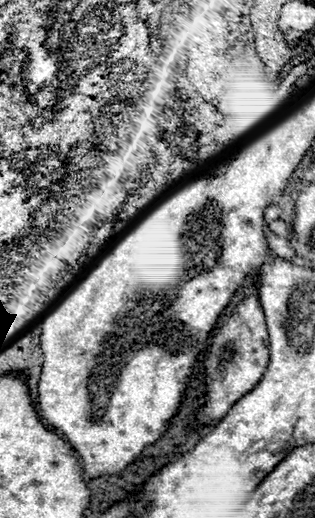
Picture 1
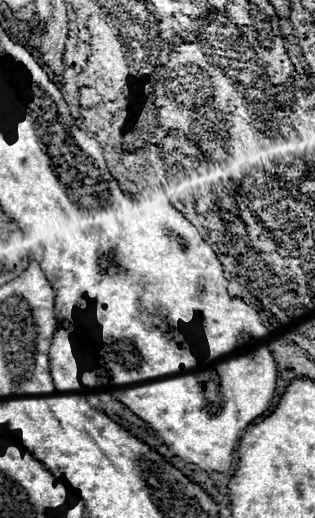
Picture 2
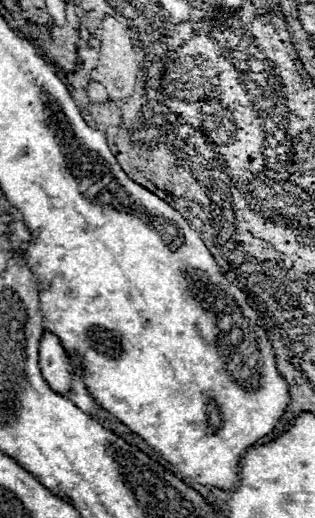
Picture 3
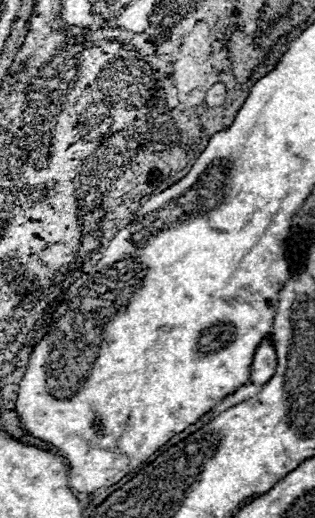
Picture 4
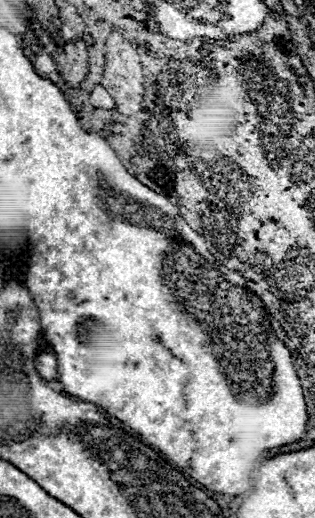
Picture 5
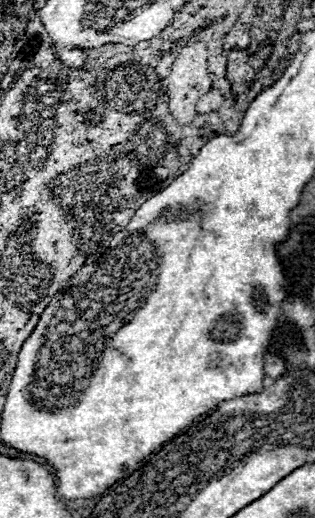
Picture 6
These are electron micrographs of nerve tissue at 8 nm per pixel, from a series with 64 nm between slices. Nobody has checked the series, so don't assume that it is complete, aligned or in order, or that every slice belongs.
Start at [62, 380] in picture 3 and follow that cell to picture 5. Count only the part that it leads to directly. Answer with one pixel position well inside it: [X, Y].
[46, 364]

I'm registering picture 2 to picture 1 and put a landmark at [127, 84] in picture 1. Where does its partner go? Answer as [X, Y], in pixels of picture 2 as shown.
[193, 87]

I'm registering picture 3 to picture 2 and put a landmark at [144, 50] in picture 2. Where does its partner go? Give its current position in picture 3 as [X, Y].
[150, 42]

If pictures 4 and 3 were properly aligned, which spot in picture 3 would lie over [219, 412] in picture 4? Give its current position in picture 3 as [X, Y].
[95, 412]

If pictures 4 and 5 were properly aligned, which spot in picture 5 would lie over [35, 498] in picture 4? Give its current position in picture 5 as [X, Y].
[279, 498]

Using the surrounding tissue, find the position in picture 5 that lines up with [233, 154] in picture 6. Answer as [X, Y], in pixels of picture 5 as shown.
[81, 154]

